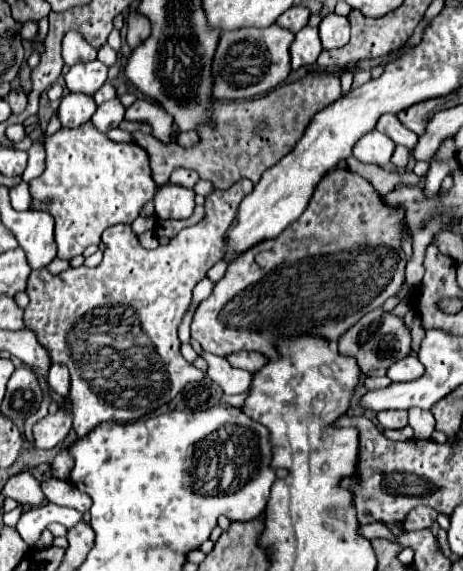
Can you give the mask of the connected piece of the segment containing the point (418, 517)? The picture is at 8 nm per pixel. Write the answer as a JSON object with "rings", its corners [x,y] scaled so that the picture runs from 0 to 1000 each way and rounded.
{"rings":[[[905,883],[883,897],[879,907],[870,911],[870,928],[875,932],[914,928],[931,925],[931,918],[942,911],[946,897],[929,886]]]}

